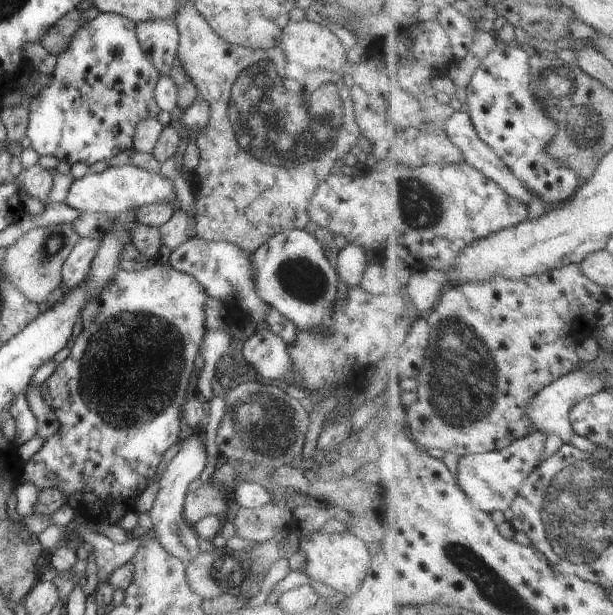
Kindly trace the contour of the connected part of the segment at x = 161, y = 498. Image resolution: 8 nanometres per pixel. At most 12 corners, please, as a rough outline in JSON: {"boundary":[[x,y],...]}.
{"boundary":[[203,428],[182,437],[148,511],[153,537],[185,563],[199,554],[182,517],[206,461]]}

